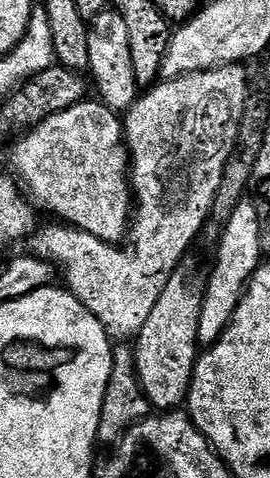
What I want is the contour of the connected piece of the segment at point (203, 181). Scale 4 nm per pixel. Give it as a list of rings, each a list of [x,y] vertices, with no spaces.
[[[223,64],[206,72],[192,72],[174,80],[158,82],[124,113],[125,147],[129,150],[131,188],[135,193],[135,223],[131,228],[133,252],[124,252],[116,243],[100,240],[90,232],[72,226],[42,227],[32,237],[32,251],[60,269],[67,290],[79,298],[95,318],[99,318],[110,341],[129,342],[141,331],[155,302],[159,302],[159,294],[163,294],[163,286],[167,286],[171,274],[188,257],[185,255],[193,239],[200,234],[205,220],[207,224],[210,219],[223,169],[237,141],[245,102],[251,95],[243,69],[241,64]]]

